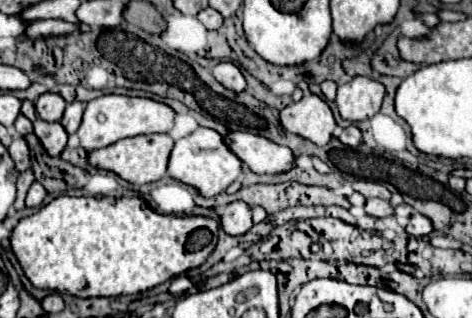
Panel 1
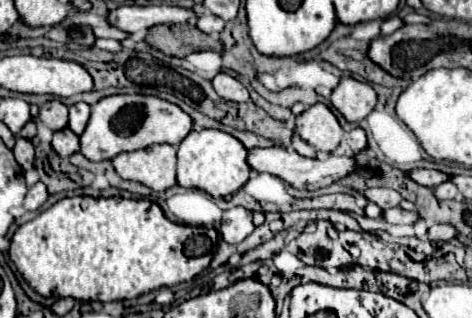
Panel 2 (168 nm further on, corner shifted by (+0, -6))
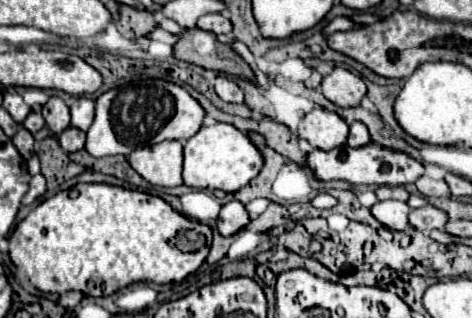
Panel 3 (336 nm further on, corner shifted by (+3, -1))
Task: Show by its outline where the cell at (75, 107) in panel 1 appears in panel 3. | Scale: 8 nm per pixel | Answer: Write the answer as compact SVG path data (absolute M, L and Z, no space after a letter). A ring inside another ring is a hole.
M78 96L74 100L74 104L70 106L70 114L72 114L72 126L74 128L88 130L92 120L94 120L94 102L88 100L86 96Z

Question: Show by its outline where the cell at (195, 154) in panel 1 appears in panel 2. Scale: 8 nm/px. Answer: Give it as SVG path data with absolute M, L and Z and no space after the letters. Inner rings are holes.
M201 129L191 131L177 149L177 183L189 189L201 189L211 197L225 197L241 189L249 175L251 167L247 163L249 151L233 135L219 129Z

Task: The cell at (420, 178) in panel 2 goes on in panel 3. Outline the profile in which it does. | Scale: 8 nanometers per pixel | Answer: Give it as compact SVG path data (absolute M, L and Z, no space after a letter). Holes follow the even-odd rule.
M376 144L350 148L338 146L334 150L312 150L306 158L308 168L314 172L316 180L344 180L350 184L370 184L370 186L402 186L408 182L416 182L424 174L424 166L402 152L392 152Z

